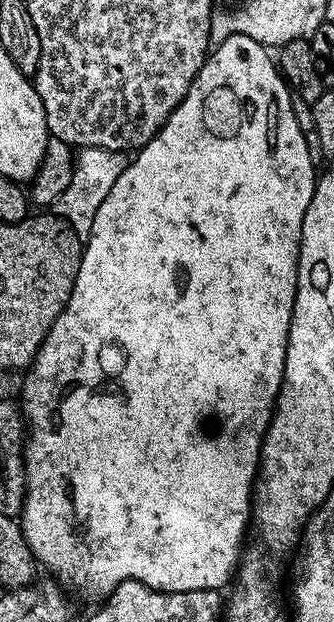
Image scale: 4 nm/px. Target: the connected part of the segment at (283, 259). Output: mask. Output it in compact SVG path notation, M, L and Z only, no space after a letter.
M230 35L216 47L219 48L216 51L214 48L208 54L203 68L199 71L199 76L193 81L181 105L173 109L173 113L167 118L162 129L144 147L138 148L137 154L128 162L121 177L117 177L113 189L109 189L109 197L101 201L101 209L97 209L97 217L93 217L93 229L85 237L83 256L81 265L77 269L77 281L73 285L73 293L69 293L69 301L65 309L61 309L57 321L53 321L45 341L39 346L39 352L35 354L35 360L31 362L30 367L26 368L22 376L24 379L21 410L27 425L27 438L23 449L23 468L27 474L27 496L23 499L21 523L39 523L39 529L59 529L59 572L54 575L54 578L66 588L77 587L89 598L99 599L98 601L106 600L114 595L116 589L126 579L143 583L146 587L152 587L154 591L219 591L227 582L228 584L232 582L245 550L243 538L249 535L249 524L253 519L253 492L255 480L259 474L259 454L263 448L263 438L267 432L267 426L271 424L271 416L275 413L275 401L279 397L279 390L283 384L289 325L293 317L295 286L299 276L301 225L305 221L305 209L309 209L309 201L313 201L317 182L317 165L309 157L309 148L293 113L291 104L293 92L288 87L287 80L283 78L276 60L272 56L271 59L267 56L270 55L268 48L262 43L253 41L253 37L244 35Z

